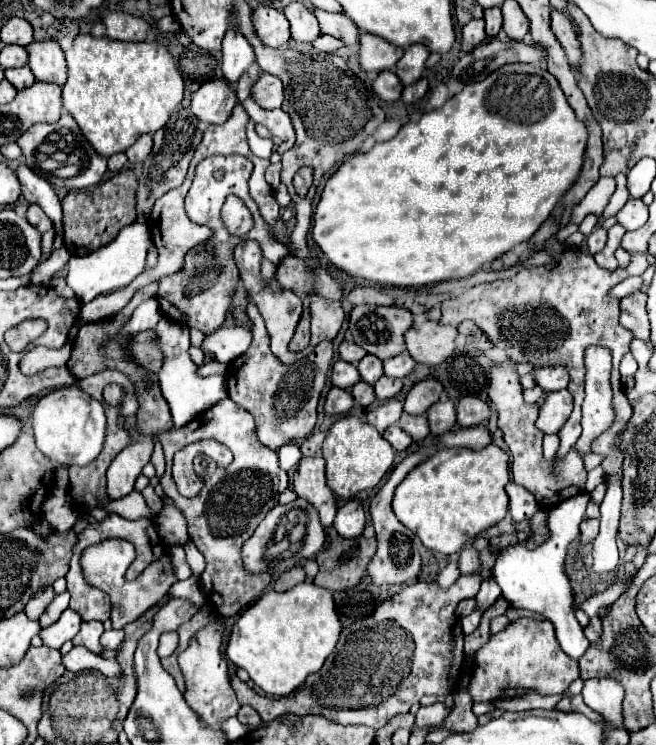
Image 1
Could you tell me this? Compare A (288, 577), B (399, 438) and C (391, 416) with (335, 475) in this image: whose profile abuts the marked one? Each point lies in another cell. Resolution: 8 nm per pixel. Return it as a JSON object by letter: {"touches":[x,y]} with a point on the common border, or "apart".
{"A":"apart","B":{"touches":[389,442]},"C":{"touches":[373,426]}}

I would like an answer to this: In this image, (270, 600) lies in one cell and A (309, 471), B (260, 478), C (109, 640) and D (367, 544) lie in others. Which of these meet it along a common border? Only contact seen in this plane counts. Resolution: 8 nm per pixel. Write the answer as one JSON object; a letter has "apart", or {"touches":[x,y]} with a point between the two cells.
{"A":"apart","B":{"touches":[256,599]},"C":"apart","D":{"touches":[321,586]}}

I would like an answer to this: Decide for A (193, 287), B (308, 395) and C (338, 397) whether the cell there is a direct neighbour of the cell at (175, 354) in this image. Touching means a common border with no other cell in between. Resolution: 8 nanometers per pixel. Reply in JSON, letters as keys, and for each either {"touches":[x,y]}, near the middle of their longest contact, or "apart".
{"A":{"touches":[175,320]},"B":{"touches":[226,386]},"C":"apart"}

